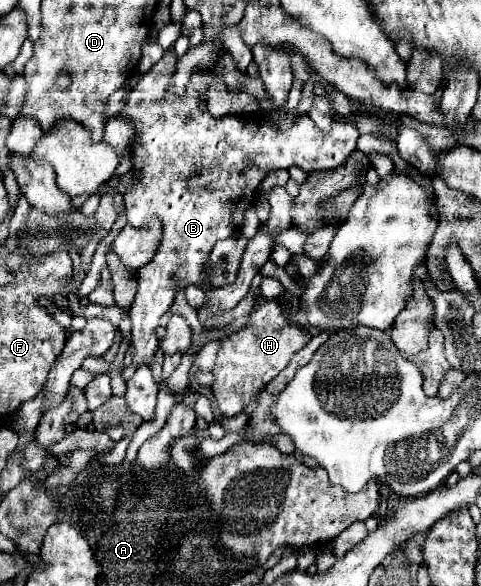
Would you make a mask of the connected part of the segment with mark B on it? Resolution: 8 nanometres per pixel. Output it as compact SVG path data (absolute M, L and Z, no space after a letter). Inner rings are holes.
M173 48L165 50L163 58L151 68L151 72L141 75L136 87L127 94L125 108L119 112L121 118L127 118L135 126L133 140L133 180L135 184L125 192L125 212L127 221L134 227L138 223L138 211L153 211L155 216L163 220L163 238L155 258L137 270L139 290L135 302L129 310L133 322L133 366L149 366L153 354L157 352L157 336L155 328L159 326L159 318L171 308L175 294L185 290L187 286L203 286L209 284L209 254L217 240L229 238L237 234L241 224L241 212L245 212L247 202L259 190L261 180L271 170L289 170L297 166L305 172L319 172L339 168L347 156L357 148L359 132L351 122L333 122L331 130L323 134L309 116L297 116L293 126L285 132L273 130L267 118L245 118L245 116L225 116L221 120L213 120L207 110L203 110L205 102L197 96L178 95L169 92L171 76L177 68L177 54Z

